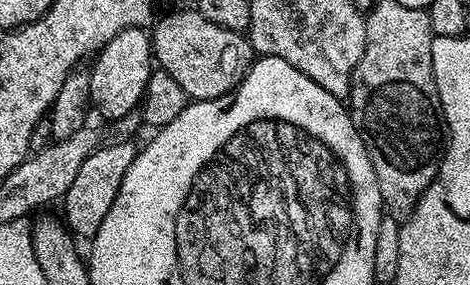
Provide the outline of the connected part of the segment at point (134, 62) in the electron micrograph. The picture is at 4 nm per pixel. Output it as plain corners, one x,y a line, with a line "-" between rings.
124,29
96,54
90,75
90,99
95,113
116,123
130,116
145,100
149,76
155,68
153,42
145,29

